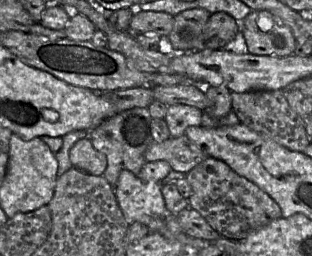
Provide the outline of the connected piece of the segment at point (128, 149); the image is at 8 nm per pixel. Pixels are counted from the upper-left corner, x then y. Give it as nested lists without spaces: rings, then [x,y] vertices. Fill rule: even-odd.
[[[132,108],[117,113],[91,131],[73,131],[64,135],[61,149],[54,153],[58,162],[57,176],[60,177],[73,166],[69,158],[69,151],[76,141],[86,137],[91,140],[96,150],[105,155],[107,166],[102,175],[112,188],[115,188],[122,170],[129,170],[138,176],[141,168],[146,163],[144,153],[153,142],[150,128],[151,120],[152,117],[148,108]]]

